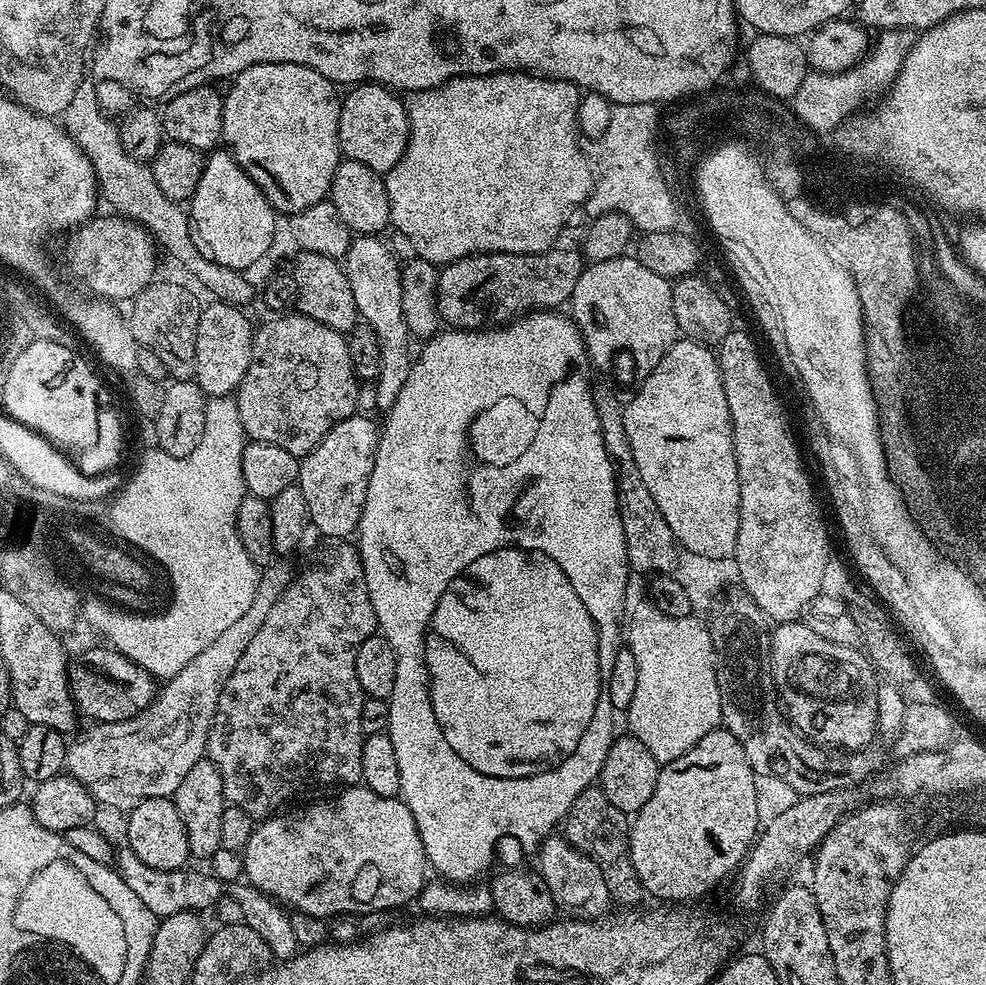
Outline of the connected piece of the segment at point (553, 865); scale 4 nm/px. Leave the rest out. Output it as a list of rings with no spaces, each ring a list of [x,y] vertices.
[[[553,834],[545,838],[544,843],[539,845],[539,852],[539,874],[546,886],[550,886],[550,894],[561,913],[581,920],[599,921],[607,913],[604,911],[610,906],[613,907],[614,901],[610,890],[606,890],[602,870],[598,870],[596,863],[579,852],[563,835]]]

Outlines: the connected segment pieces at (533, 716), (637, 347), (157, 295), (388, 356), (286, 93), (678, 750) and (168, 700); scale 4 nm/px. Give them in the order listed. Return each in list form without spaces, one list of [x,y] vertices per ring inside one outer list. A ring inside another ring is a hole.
[[[499,548],[470,562],[468,568],[452,579],[450,586],[442,594],[442,598],[438,598],[438,606],[432,616],[430,632],[431,635],[426,640],[427,651],[432,653],[428,657],[428,693],[432,699],[434,718],[446,742],[450,742],[450,748],[471,768],[494,778],[517,780],[523,776],[533,776],[556,768],[578,746],[578,741],[582,738],[582,730],[586,730],[586,726],[590,724],[590,718],[594,716],[594,706],[598,706],[601,685],[598,638],[596,627],[582,598],[578,598],[574,586],[570,586],[566,574],[560,569],[558,562],[554,562],[554,558],[541,552],[532,552],[528,548]],[[439,648],[444,652],[453,648],[464,660],[439,660],[435,656]]]
[[[625,254],[613,260],[592,262],[578,278],[578,286],[574,286],[574,294],[570,301],[571,319],[576,321],[580,337],[584,339],[584,347],[588,350],[588,359],[593,369],[601,368],[607,379],[621,389],[635,389],[662,362],[666,350],[676,343],[678,329],[674,318],[674,302],[672,301],[672,284],[667,279],[644,267],[635,255]]]
[[[151,282],[141,290],[141,292],[135,296],[135,299],[131,301],[130,307],[132,307],[132,313],[126,316],[126,323],[128,331],[131,332],[133,341],[139,347],[145,348],[146,350],[154,350],[154,354],[158,354],[158,358],[162,358],[162,366],[166,366],[168,376],[172,380],[191,380],[196,375],[196,335],[198,334],[198,322],[200,321],[200,313],[202,311],[201,305],[196,305],[196,300],[183,288],[180,284],[158,284],[159,282]]]
[[[360,234],[355,237],[342,261],[342,267],[357,302],[359,319],[373,328],[381,348],[381,372],[374,381],[376,387],[376,404],[381,410],[394,406],[402,386],[406,386],[408,372],[413,361],[408,360],[408,327],[402,314],[402,286],[400,285],[401,265],[396,264],[392,252],[380,241],[376,234]]]
[[[255,64],[239,72],[231,81],[231,84],[232,89],[226,92],[224,96],[224,134],[222,140],[226,145],[227,151],[231,152],[234,159],[238,162],[240,169],[260,187],[262,194],[272,203],[277,213],[284,214],[284,212],[288,212],[287,214],[295,214],[306,210],[306,206],[314,206],[314,202],[325,199],[332,191],[334,170],[342,159],[340,135],[338,134],[342,100],[339,95],[336,97],[336,92],[338,92],[337,85],[327,80],[322,74],[318,74],[301,64]]]
[[[644,602],[644,604],[640,604],[637,606],[636,609],[627,617],[626,620],[626,646],[630,649],[630,651],[634,654],[634,662],[638,662],[638,687],[634,690],[634,702],[630,702],[630,706],[628,707],[626,713],[626,719],[628,719],[628,728],[627,731],[631,733],[631,735],[636,736],[638,738],[638,742],[642,742],[642,746],[646,746],[646,750],[650,750],[650,754],[654,754],[654,758],[656,759],[657,764],[663,766],[665,764],[669,764],[671,760],[674,758],[678,758],[682,754],[686,754],[686,750],[690,750],[693,748],[695,744],[698,743],[699,740],[702,738],[706,738],[706,734],[710,734],[718,727],[721,727],[722,724],[722,717],[720,714],[720,680],[718,679],[718,656],[717,653],[714,651],[714,644],[712,648],[712,636],[708,633],[708,628],[706,625],[703,624],[702,621],[696,620],[697,617],[695,615],[687,616],[686,618],[670,618],[670,614],[662,614],[662,610],[658,610],[651,604],[651,602]]]
[[[276,558],[259,573],[254,602],[246,614],[232,623],[227,630],[202,654],[186,662],[178,674],[167,677],[168,684],[159,689],[156,697],[134,718],[114,722],[97,723],[85,736],[77,735],[68,745],[67,775],[73,776],[96,799],[97,805],[130,810],[146,798],[171,797],[182,786],[190,766],[205,759],[208,731],[218,706],[218,698],[238,666],[238,658],[250,646],[254,634],[258,634],[262,622],[270,614],[274,602],[294,579],[291,559]]]

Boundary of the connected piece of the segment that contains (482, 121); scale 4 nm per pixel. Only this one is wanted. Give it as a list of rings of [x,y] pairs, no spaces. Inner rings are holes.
[[[489,72],[486,76],[455,76],[437,88],[410,92],[406,96],[408,109],[408,145],[402,158],[384,176],[386,194],[390,198],[391,227],[397,228],[408,239],[415,255],[431,264],[443,266],[461,260],[463,256],[478,256],[486,252],[513,252],[534,254],[547,252],[557,243],[560,231],[575,208],[579,209],[594,187],[594,168],[580,149],[576,133],[576,119],[580,116],[581,89],[566,80],[549,80],[526,72]]]

